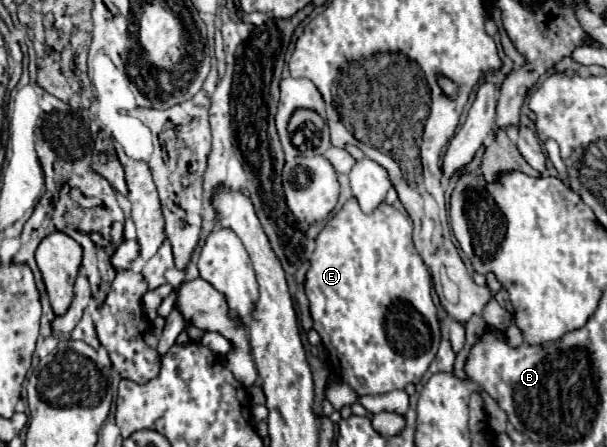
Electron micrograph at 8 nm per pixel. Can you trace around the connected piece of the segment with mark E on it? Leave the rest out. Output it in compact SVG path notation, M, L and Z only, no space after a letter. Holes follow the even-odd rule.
M351 198L345 202L345 206L335 212L325 228L319 232L317 236L317 246L315 246L315 252L311 256L311 268L307 272L307 278L305 278L305 294L309 298L309 310L311 310L311 318L313 318L313 328L319 332L323 344L327 346L329 350L329 360L333 362L333 366L341 372L341 380L347 382L351 388L355 388L357 394L387 394L387 392L393 392L393 390L403 390L407 384L419 384L421 376L427 372L431 360L435 358L437 354L437 348L439 348L439 340L441 340L441 334L439 334L439 320L437 320L437 308L431 300L431 276L429 276L429 270L425 266L425 262L421 260L421 254L417 252L417 248L413 246L413 224L409 220L409 216L405 212L399 212L395 210L393 206L389 204L379 204L379 208L371 214L365 214L357 200ZM359 378L365 380L365 386L359 384Z

